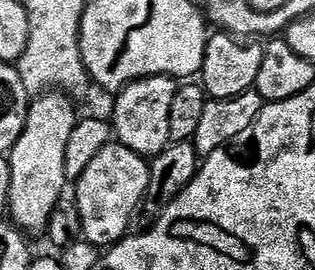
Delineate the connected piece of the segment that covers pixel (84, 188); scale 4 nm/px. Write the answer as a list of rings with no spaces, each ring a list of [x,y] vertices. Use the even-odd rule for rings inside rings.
[[[113,142],[86,166],[86,174],[75,181],[74,195],[78,202],[78,214],[82,214],[83,239],[95,244],[100,250],[119,244],[129,235],[128,228],[134,224],[134,217],[144,203],[148,189],[149,161],[130,150],[126,145]]]

